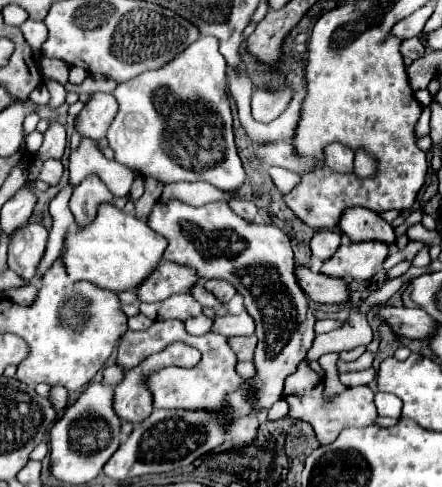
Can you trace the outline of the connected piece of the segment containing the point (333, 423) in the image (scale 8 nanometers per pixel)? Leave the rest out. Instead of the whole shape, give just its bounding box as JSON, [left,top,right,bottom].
[283,362,377,446]

